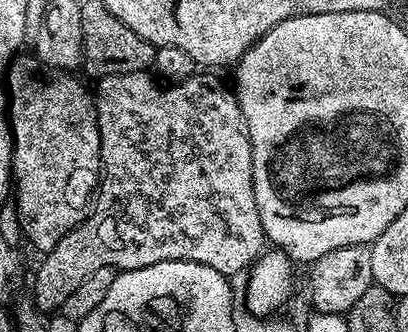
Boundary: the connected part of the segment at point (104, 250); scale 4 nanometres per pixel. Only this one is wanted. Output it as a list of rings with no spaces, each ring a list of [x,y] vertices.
[[[147,72],[131,73],[130,75],[114,75],[103,78],[100,85],[94,89],[94,104],[96,107],[96,122],[100,132],[100,167],[101,175],[98,182],[98,192],[94,197],[94,208],[90,216],[81,221],[59,243],[43,254],[40,266],[36,269],[36,282],[32,285],[31,300],[36,302],[44,315],[63,310],[66,299],[78,291],[78,286],[86,283],[94,271],[102,267],[110,267],[117,271],[150,267],[150,263],[166,263],[167,261],[193,261],[204,263],[206,267],[214,267],[214,271],[225,275],[240,273],[249,268],[260,256],[266,245],[262,219],[258,215],[258,203],[254,203],[254,179],[252,178],[252,148],[248,132],[244,129],[244,120],[236,102],[235,92],[228,89],[216,77],[199,77],[193,75],[179,83],[164,84]]]

